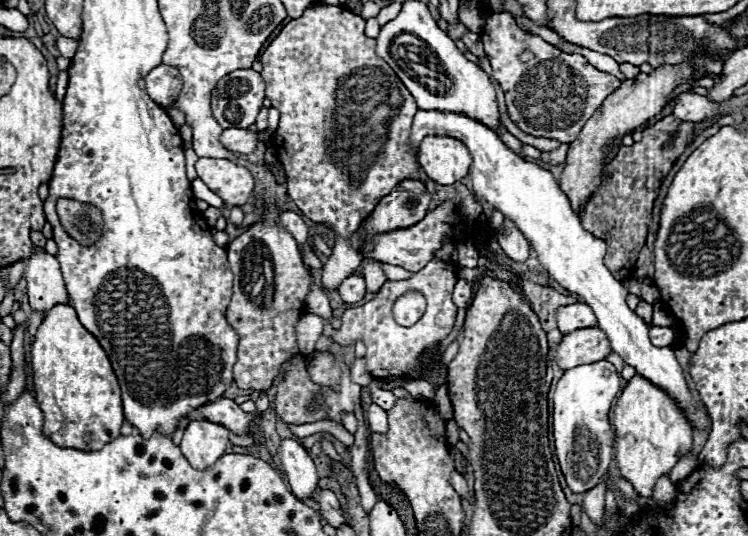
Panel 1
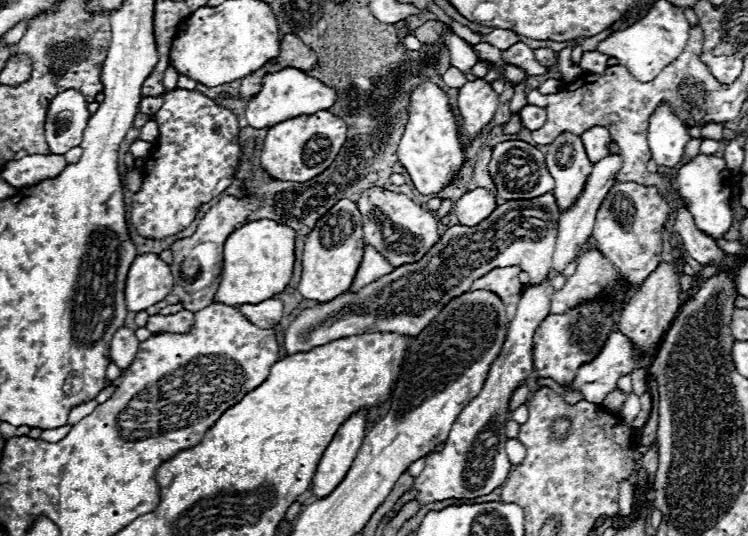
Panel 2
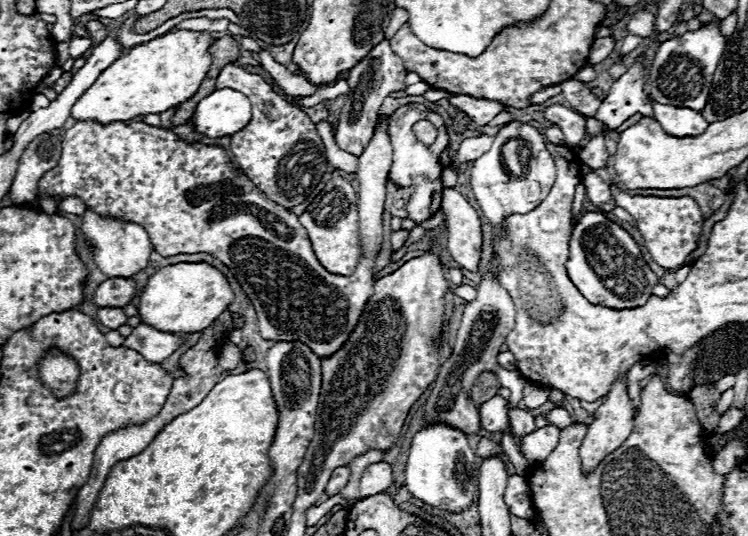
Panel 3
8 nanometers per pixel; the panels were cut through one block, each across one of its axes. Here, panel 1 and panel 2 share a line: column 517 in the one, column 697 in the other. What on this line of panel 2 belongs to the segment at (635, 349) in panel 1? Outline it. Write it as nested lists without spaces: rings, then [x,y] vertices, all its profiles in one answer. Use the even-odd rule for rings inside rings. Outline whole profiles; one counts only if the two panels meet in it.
[[[698,154],[690,162],[686,162],[676,176],[676,186],[680,196],[686,200],[688,210],[694,216],[696,226],[710,234],[712,238],[720,238],[728,228],[732,226],[732,208],[730,208],[730,198],[732,198],[732,182],[730,182],[730,170],[724,162],[724,158],[712,156],[712,154]]]

